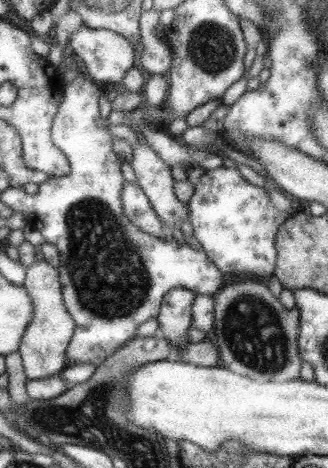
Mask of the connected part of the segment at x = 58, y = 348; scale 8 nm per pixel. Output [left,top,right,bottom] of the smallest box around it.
[17,257,75,379]

